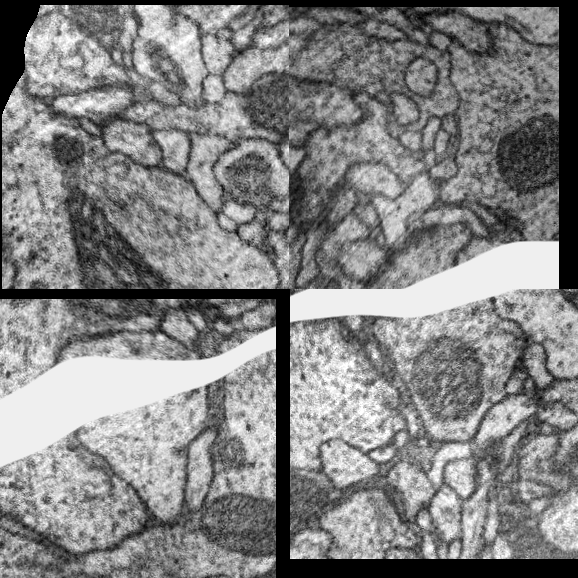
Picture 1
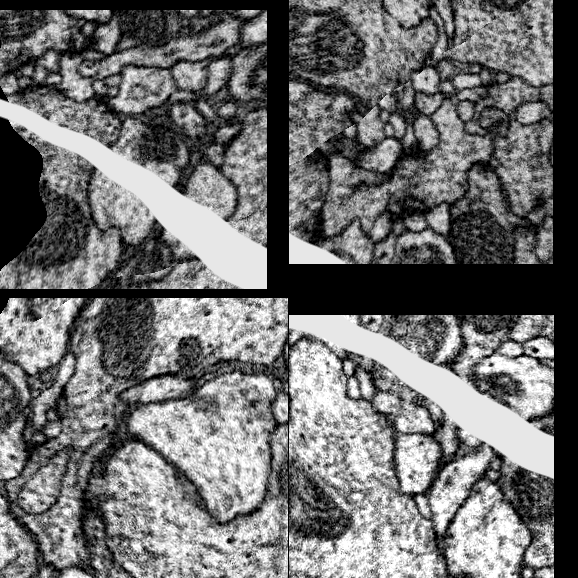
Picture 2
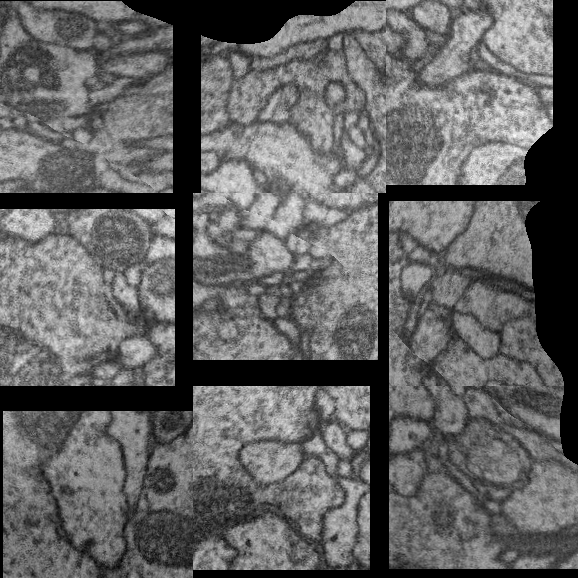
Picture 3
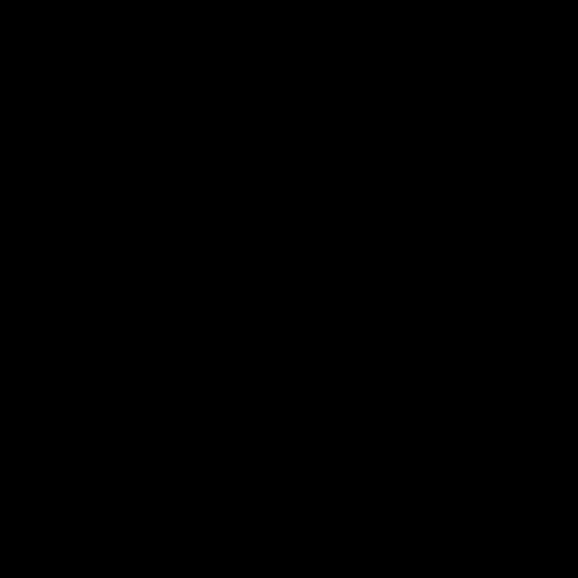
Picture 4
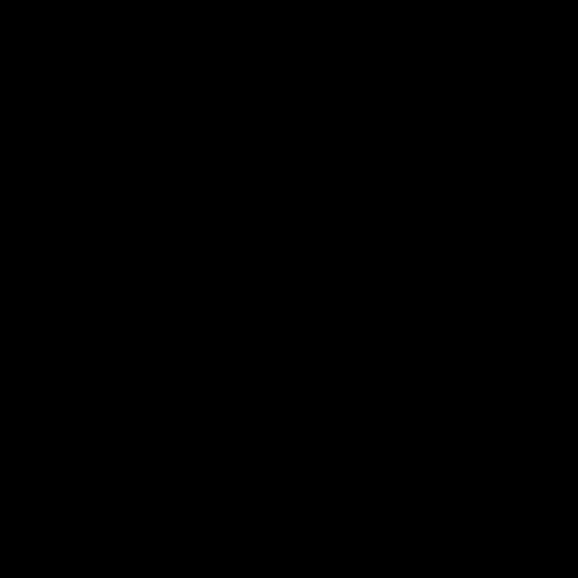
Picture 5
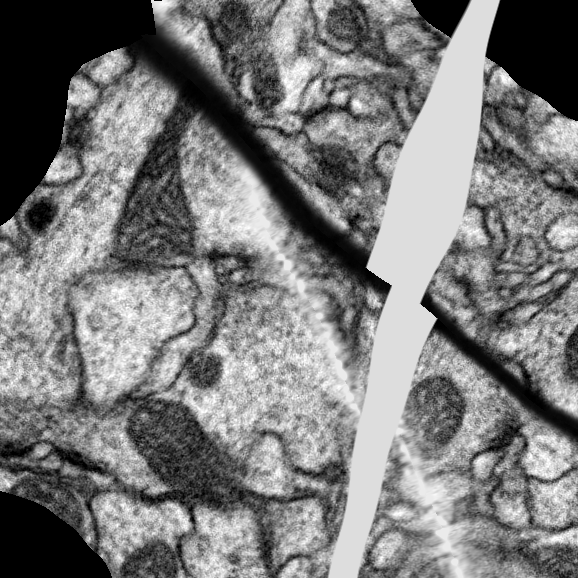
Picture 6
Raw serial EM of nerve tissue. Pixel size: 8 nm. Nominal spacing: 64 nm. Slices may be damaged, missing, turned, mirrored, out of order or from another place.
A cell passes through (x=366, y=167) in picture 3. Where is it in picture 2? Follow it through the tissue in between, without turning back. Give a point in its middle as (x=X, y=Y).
(x=445, y=68)

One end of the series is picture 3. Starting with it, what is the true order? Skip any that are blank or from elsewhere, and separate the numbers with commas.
3, 6, 1, 2

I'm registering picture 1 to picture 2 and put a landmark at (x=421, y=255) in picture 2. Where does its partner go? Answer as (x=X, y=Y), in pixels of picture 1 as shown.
(x=266, y=177)

